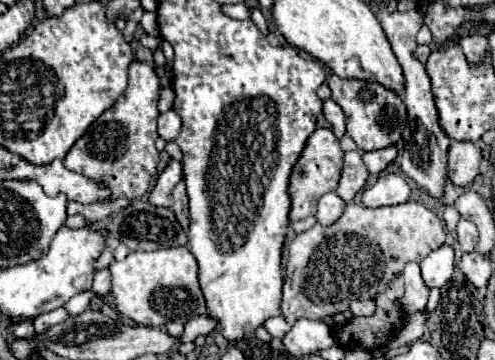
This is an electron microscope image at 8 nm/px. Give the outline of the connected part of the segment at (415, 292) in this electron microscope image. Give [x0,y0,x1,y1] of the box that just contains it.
[400,262,430,314]

